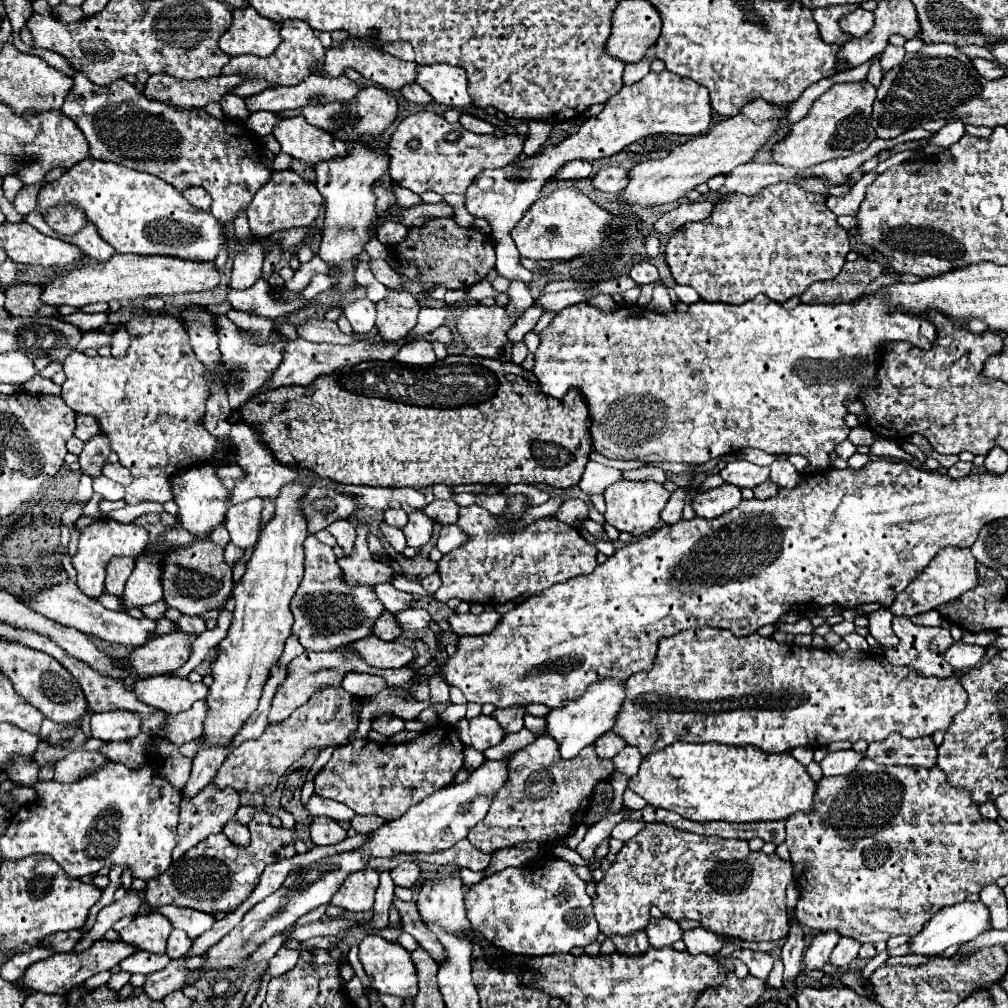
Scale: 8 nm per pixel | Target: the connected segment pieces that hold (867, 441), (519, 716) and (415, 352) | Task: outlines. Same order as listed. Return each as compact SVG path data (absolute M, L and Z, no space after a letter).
M857 426L857 428L853 428L853 430L851 430L849 440L851 440L855 446L861 446L861 444L871 446L871 444L875 442L875 434L873 434L867 426Z
M525 706L497 708L493 712L493 718L499 722L499 726L505 732L519 732L523 728L523 716L525 716Z
M417 340L417 342L401 348L401 354L397 354L395 360L401 362L401 364L409 364L409 366L429 366L437 358L435 358L435 352L433 352L431 344L425 344L423 340Z

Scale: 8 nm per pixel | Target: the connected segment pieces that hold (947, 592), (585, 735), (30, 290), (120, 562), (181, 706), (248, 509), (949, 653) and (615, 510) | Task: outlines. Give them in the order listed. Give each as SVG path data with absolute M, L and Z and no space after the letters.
M945 546L937 552L937 556L929 562L923 574L919 574L903 592L897 594L897 600L891 604L891 612L895 616L917 616L941 604L957 600L961 594L973 590L979 584L977 560L969 548L953 548Z
M601 680L597 684L591 684L587 688L587 692L577 698L577 700L569 700L565 702L565 706L561 708L553 708L549 710L549 714L545 716L545 734L551 736L557 746L559 746L559 754L563 760L575 758L585 746L593 744L601 734L609 732L615 720L615 714L621 708L621 700L625 698L623 694L623 682L615 682L615 680Z
M15 284L5 290L5 310L11 316L53 316L57 314L55 306L49 306L41 300L43 286L39 284Z
M113 558L109 562L109 572L107 572L107 578L105 578L105 590L109 594L119 596L121 590L124 590L134 566L135 560L133 558Z
M171 674L149 676L149 680L133 682L133 694L137 700L167 714L187 712L193 702L205 698L207 692L209 688L205 684L191 684L187 678L175 678Z
M261 498L233 504L225 518L231 542L243 550L253 548L261 530Z
M955 642L951 648L945 650L945 662L953 666L955 670L969 670L969 668L975 668L983 660L985 650L987 650L985 646Z
M619 480L605 490L605 502L607 502L607 524L619 528L621 532L631 532L633 536L643 536L651 530L655 530L661 524L661 512L667 506L671 498L671 492L665 490L663 484L647 480L647 482L629 482Z

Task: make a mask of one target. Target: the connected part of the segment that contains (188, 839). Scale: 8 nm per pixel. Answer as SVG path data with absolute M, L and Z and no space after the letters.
M213 782L207 784L195 798L181 798L179 804L179 826L177 826L177 846L173 850L173 860L181 858L189 848L205 840L209 834L217 834L235 816L239 808L239 792L233 788L219 790Z

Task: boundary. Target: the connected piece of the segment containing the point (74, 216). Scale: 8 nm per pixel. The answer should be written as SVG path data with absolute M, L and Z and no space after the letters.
M57 208L57 212L49 212L49 216L45 216L45 222L51 226L51 230L63 236L73 236L87 224L81 212L61 212L61 208Z

